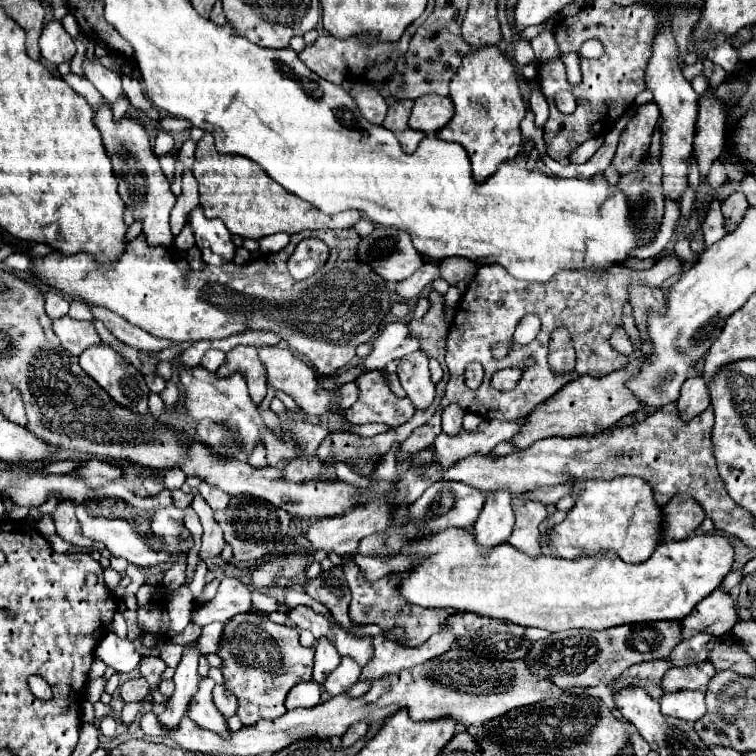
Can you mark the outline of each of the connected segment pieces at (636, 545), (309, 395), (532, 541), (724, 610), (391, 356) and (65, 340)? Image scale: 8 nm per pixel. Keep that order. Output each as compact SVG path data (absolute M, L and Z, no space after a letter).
M616 477L608 481L578 481L572 487L572 497L576 505L550 533L556 551L564 559L614 551L626 563L644 563L662 543L660 531L664 515L644 479Z
M258 347L258 357L260 357L260 361L262 361L264 369L266 369L266 381L274 389L288 393L306 415L320 417L320 423L328 425L330 433L334 433L334 431L346 431L344 425L342 425L344 413L332 413L328 409L328 403L332 401L332 397L336 395L336 391L324 391L324 389L320 389L316 373L302 359L298 359L296 355L292 355L292 351L280 349L280 347Z
M516 495L512 499L512 509L516 515L516 523L508 543L530 557L540 557L542 547L538 527L546 519L546 507L538 501L526 501L522 499L522 495Z
M722 589L712 591L704 601L700 601L690 615L686 615L682 625L682 641L694 637L696 633L710 633L714 637L722 637L732 629L732 623L736 623L736 611L734 611L734 599L724 593Z
M404 321L388 323L380 335L374 339L372 353L360 361L366 369L382 369L390 361L398 361L414 351L420 349L418 339L410 333L408 325Z
M62 317L62 319L56 319L52 323L52 327L54 327L54 333L58 335L62 347L76 357L82 355L84 349L88 349L92 345L100 345L100 337L98 337L94 325L88 321L74 321L70 317Z

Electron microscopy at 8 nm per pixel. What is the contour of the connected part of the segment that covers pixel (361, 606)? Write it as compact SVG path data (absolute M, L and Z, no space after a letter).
M350 561L344 565L344 573L346 573L346 579L348 579L350 593L352 593L352 603L350 603L350 617L352 617L352 621L360 623L360 625L366 625L366 623L378 625L380 629L384 629L384 633L386 633L386 637L390 641L396 641L396 637L390 635L388 631L394 629L394 627L402 627L406 631L402 643L408 645L408 647L418 647L430 635L442 631L444 625L446 625L446 619L456 613L454 609L424 609L420 605L406 603L404 599L400 599L400 595L396 591L396 587L400 585L400 577L398 575L386 575L386 577L370 583L360 573L360 569L354 563L350 563Z

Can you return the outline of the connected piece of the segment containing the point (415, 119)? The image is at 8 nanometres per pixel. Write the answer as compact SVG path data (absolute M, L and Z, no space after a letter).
M424 95L414 101L414 109L410 115L408 125L416 131L436 133L444 123L452 119L452 101L448 97L438 95Z

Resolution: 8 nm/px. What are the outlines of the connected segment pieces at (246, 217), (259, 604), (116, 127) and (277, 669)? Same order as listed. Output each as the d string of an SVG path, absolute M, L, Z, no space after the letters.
M208 133L196 145L196 161L194 161L192 173L200 185L200 205L204 209L204 215L208 219L214 219L214 217L222 219L224 225L228 227L228 231L232 231L232 235L240 235L244 239L262 239L262 237L268 237L268 235L274 235L280 231L294 235L304 229L348 229L362 217L358 211L344 211L338 215L324 215L324 213L316 211L316 207L312 207L308 201L284 191L284 187L280 187L276 181L272 181L258 163L252 163L250 159L244 159L240 155L218 153L214 147L214 139Z
M252 589L252 607L258 609L258 611L264 611L264 613L274 613L274 611L278 611L276 599L272 599L272 597L256 591L256 589Z
M102 105L94 111L94 125L102 135L102 143L112 161L112 171L118 179L118 193L124 199L124 205L132 209L134 221L142 223L142 235L152 247L170 247L174 237L170 233L170 211L176 203L176 197L170 191L170 183L160 169L158 157L152 153L148 133L140 119L132 119L124 115L122 119L114 119L112 109Z
M242 613L230 619L224 627L224 639L218 655L224 661L222 673L226 679L226 687L238 697L238 717L244 725L256 725L260 719L278 719L284 715L284 699L288 691L300 683L312 679L314 665L314 647L302 647L298 641L298 629L288 625L276 625L270 619L256 613Z

